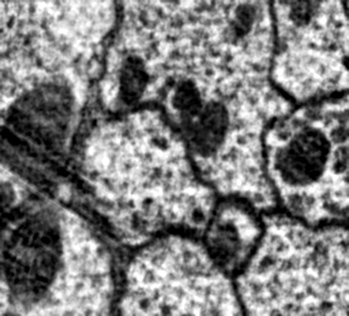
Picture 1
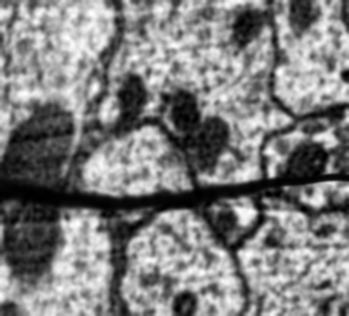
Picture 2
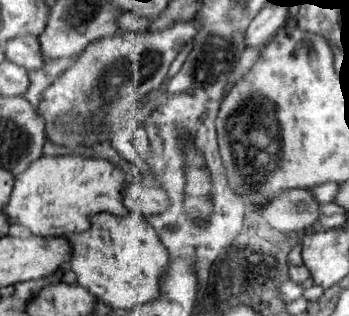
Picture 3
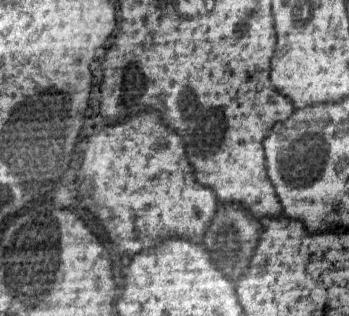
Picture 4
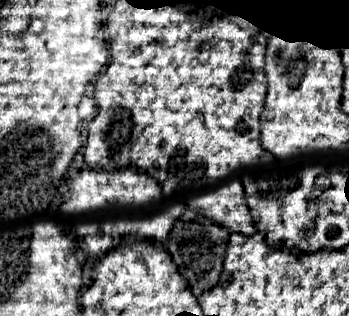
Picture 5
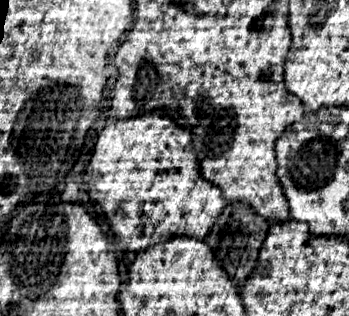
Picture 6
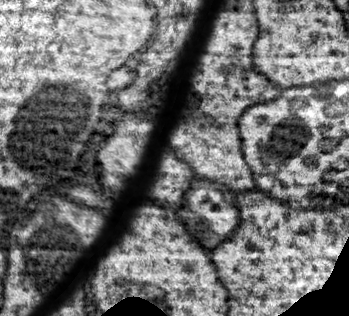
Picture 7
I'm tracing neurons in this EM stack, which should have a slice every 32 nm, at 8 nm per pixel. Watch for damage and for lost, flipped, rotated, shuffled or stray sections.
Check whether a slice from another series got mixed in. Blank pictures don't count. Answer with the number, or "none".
3

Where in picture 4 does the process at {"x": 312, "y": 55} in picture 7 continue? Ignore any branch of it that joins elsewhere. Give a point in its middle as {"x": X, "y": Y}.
{"x": 317, "y": 62}

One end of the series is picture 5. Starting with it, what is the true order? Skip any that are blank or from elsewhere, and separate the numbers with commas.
5, 6, 4, 1, 2, 7

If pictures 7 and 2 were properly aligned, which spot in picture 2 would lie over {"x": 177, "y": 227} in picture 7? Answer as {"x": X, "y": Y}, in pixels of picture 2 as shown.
{"x": 205, "y": 220}

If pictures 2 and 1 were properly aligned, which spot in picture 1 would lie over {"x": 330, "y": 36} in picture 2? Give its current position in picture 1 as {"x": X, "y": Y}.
{"x": 330, "y": 24}

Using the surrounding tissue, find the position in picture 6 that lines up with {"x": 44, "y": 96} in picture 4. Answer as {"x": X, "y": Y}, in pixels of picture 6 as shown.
{"x": 57, "y": 85}

